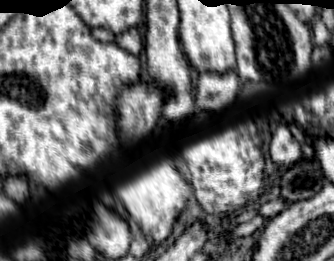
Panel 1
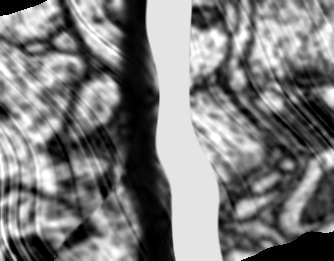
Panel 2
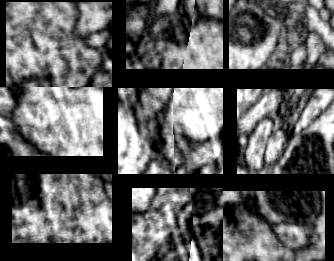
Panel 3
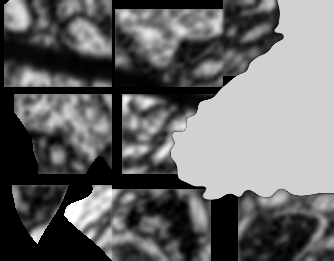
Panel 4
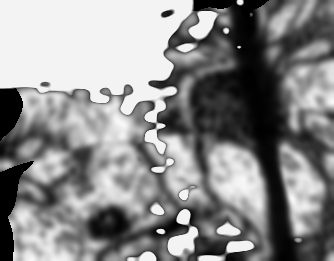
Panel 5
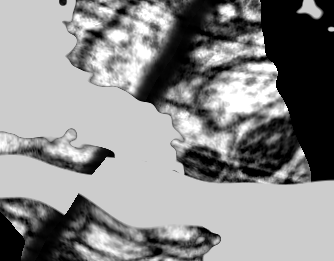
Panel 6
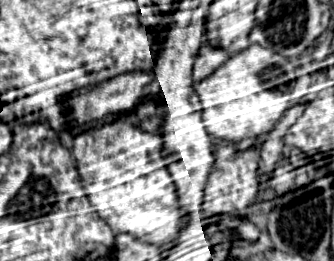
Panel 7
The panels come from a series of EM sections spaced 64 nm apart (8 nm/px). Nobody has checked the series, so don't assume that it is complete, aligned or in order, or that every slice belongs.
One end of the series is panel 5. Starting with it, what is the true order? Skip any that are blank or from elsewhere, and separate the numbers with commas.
5, 1, 2, 7, 6, 4, 3

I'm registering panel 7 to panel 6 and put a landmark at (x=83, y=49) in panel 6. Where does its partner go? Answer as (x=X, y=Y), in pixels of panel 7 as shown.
(x=95, y=215)

